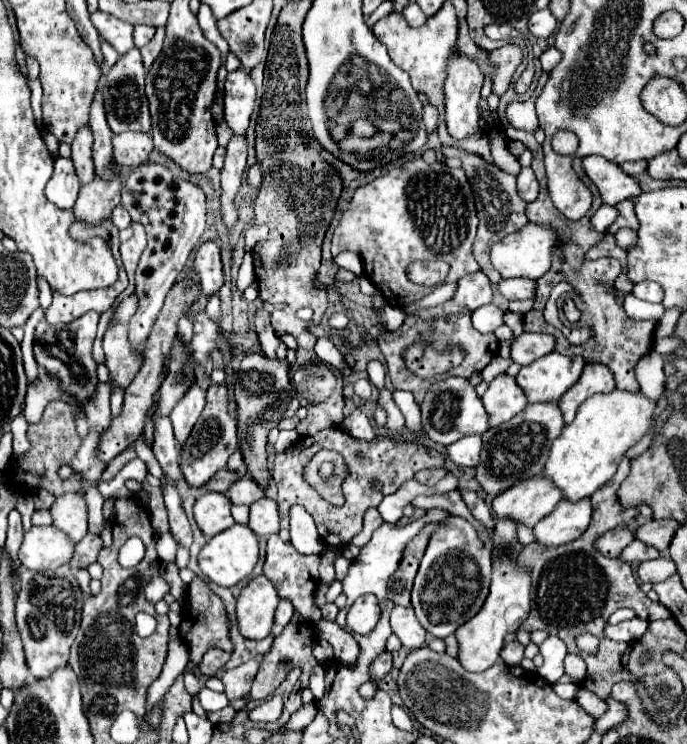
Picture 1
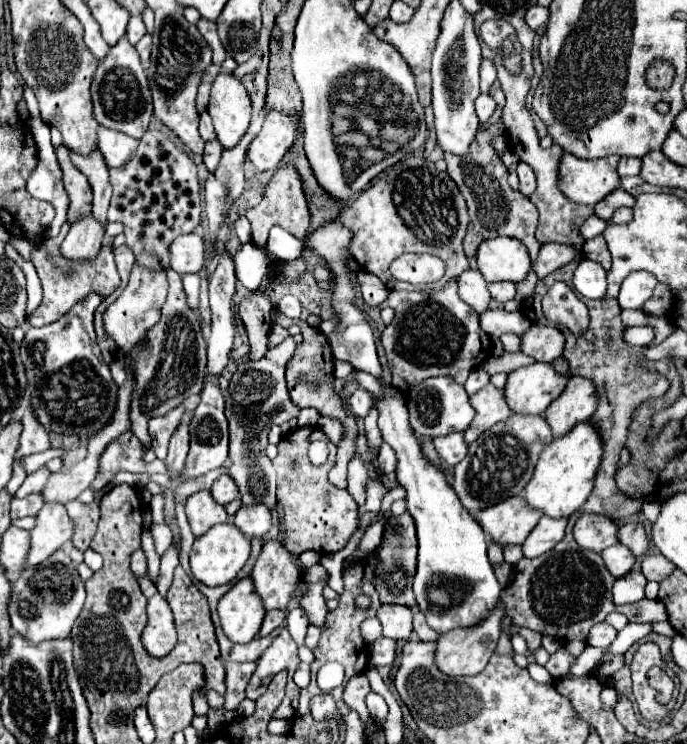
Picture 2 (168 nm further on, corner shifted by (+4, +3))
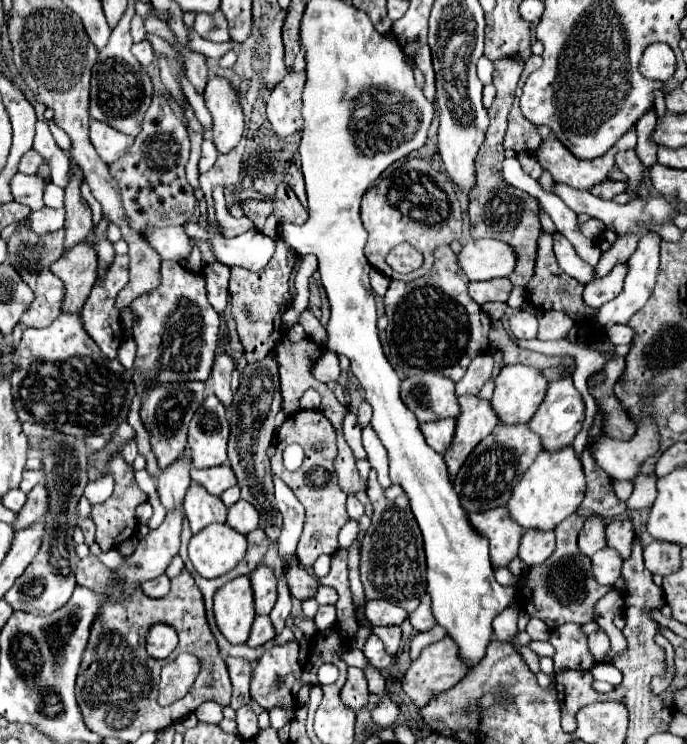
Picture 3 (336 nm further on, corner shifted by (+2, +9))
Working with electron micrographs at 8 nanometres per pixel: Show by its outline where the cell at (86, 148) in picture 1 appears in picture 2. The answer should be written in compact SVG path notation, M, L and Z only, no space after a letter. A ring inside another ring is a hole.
M61 146L57 150L57 160L63 172L63 184L65 190L69 194L69 210L67 210L67 222L73 224L77 220L81 220L83 216L91 214L91 186L87 182L87 178L71 164L69 160L69 150L65 146Z

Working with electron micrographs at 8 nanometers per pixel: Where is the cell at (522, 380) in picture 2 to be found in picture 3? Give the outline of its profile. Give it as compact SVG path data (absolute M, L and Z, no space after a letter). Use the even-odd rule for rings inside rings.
M523 364L505 366L495 378L491 404L505 424L529 422L545 398L547 386L547 378L537 368Z

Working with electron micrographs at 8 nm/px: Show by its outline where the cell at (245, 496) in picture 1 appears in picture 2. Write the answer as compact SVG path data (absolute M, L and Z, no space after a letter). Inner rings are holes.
M221 474L221 476L213 482L213 486L211 486L209 492L211 492L213 500L219 502L219 504L231 502L231 500L235 500L235 498L239 496L239 490L237 490L237 486L235 486L235 482L233 482L233 478L231 478L229 474Z

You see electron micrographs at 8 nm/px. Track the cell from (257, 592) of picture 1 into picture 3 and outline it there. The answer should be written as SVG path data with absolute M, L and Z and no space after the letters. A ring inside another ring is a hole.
M237 576L215 594L215 620L231 644L245 644L255 620L249 576Z

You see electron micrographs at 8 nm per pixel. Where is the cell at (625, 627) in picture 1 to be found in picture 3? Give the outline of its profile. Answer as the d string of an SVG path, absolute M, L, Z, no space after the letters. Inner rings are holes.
M599 628L599 630L595 630L593 634L589 634L587 638L589 638L589 648L591 648L593 658L595 658L595 660L601 660L601 658L605 656L605 652L609 650L609 638L607 638L605 630Z

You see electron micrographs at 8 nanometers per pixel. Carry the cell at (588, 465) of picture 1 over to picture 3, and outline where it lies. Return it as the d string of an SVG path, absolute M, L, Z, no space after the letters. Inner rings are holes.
M565 446L557 452L541 450L531 468L525 472L523 480L515 486L515 492L511 494L511 500L507 502L507 508L511 512L511 518L527 528L539 528L539 530L551 530L561 520L565 520L569 514L573 514L585 496L585 472L583 464L577 458L573 446Z

